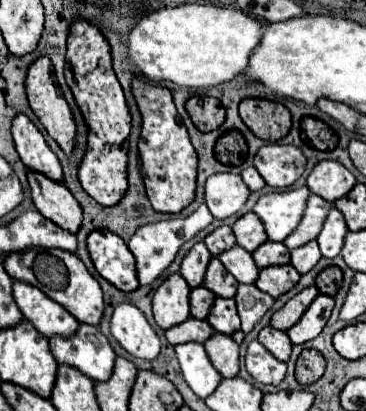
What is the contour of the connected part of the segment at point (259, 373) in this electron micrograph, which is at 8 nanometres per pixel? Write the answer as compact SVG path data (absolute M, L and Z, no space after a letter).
M252 341L248 345L246 369L256 381L270 385L278 385L286 375L286 363L272 357L268 349L264 349L264 345L260 345L258 341Z

